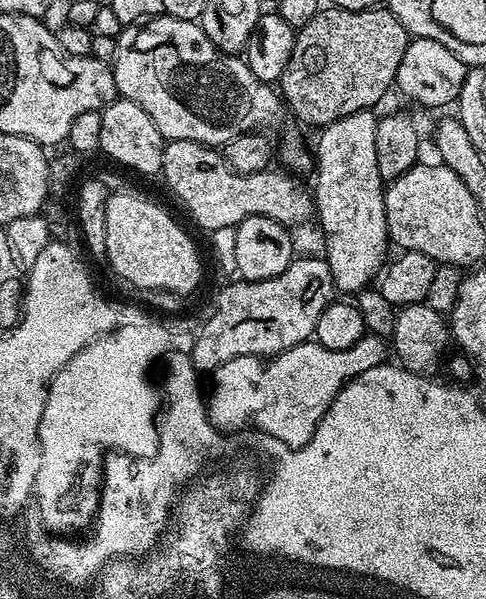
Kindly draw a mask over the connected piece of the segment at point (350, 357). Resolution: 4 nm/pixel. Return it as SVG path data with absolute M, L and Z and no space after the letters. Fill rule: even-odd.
M365 334L349 350L325 350L325 346L314 342L298 344L289 350L279 352L270 358L257 356L238 356L229 358L221 366L217 366L211 380L211 392L206 397L207 412L216 428L232 434L245 428L259 428L272 441L280 440L284 449L304 448L313 438L317 426L335 401L348 380L360 376L365 370L384 363L389 356L389 344L378 334Z

